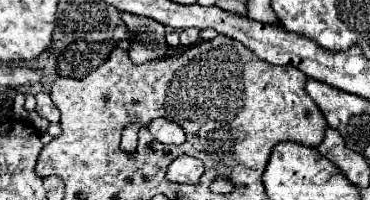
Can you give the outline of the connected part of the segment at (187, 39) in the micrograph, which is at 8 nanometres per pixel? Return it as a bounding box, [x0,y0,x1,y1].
[180,28,200,46]

